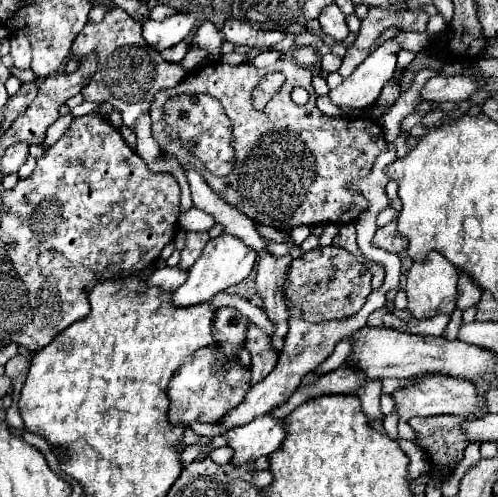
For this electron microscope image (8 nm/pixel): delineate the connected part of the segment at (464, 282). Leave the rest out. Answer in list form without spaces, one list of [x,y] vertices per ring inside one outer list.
[[[460,273],[458,281],[458,307],[464,311],[466,307],[472,307],[480,301],[482,289],[474,283],[474,279],[468,273]]]

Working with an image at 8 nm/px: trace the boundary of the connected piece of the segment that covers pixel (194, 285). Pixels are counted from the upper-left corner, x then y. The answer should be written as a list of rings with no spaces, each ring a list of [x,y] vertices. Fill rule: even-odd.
[[[220,235],[216,239],[210,239],[206,243],[202,255],[198,257],[198,261],[188,271],[186,283],[170,293],[172,295],[172,305],[174,307],[190,307],[190,305],[210,301],[216,293],[226,291],[228,287],[232,287],[232,285],[240,283],[242,279],[246,279],[250,275],[252,267],[254,267],[254,261],[256,261],[254,251],[250,247],[246,247],[238,237]]]

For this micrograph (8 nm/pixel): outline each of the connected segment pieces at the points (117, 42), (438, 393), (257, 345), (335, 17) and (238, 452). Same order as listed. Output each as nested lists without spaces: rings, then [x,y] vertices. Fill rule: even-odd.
[[[110,9],[100,23],[88,21],[82,33],[72,43],[74,61],[82,61],[88,53],[98,57],[98,69],[88,79],[84,89],[84,101],[92,103],[110,103],[120,111],[124,125],[134,127],[142,113],[150,111],[152,99],[158,91],[170,89],[182,81],[186,71],[180,65],[168,63],[160,57],[158,51],[150,49],[150,45],[142,37],[142,23],[132,19],[124,9]]]
[[[426,375],[416,379],[418,383],[414,387],[406,387],[400,391],[394,391],[392,397],[396,401],[396,407],[400,411],[398,421],[399,437],[416,443],[417,435],[408,425],[407,419],[410,417],[436,417],[436,415],[456,415],[464,419],[476,419],[480,415],[480,393],[476,385],[470,381],[454,379],[454,377],[444,377],[444,375]]]
[[[248,323],[246,329],[246,349],[252,355],[252,365],[250,365],[252,383],[258,383],[274,369],[278,355],[272,351],[270,337],[264,333],[264,329],[256,327],[254,323]]]
[[[336,5],[324,7],[318,21],[320,21],[320,27],[324,29],[324,33],[328,33],[334,39],[346,39],[350,35],[346,21],[344,21],[344,13]]]
[[[270,413],[256,417],[254,421],[238,429],[230,429],[226,433],[228,445],[234,449],[234,457],[232,457],[234,465],[244,465],[250,459],[258,459],[262,455],[274,453],[282,445],[284,437],[286,431],[282,419]]]

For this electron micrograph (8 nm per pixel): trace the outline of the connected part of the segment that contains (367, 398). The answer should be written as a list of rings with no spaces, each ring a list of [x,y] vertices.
[[[368,381],[368,383],[364,383],[362,385],[362,393],[358,393],[358,397],[362,401],[362,411],[370,419],[374,419],[374,421],[384,417],[382,411],[380,411],[380,395],[382,395],[380,381]]]

